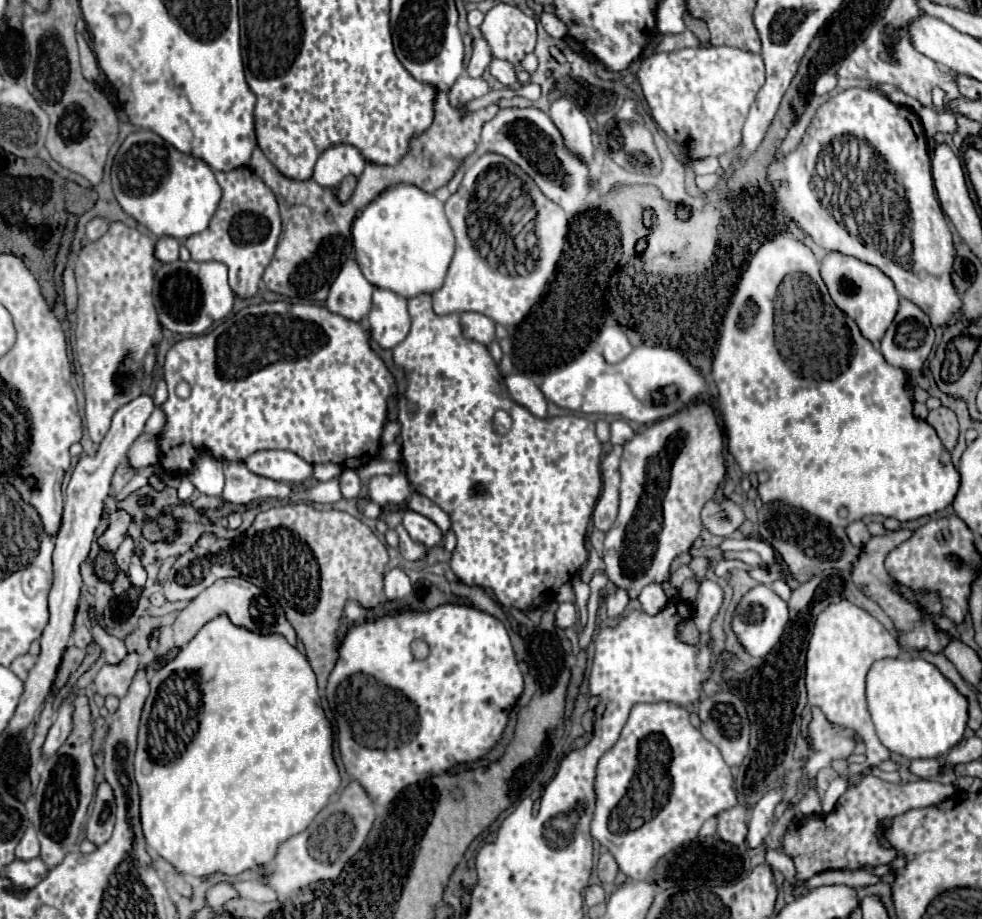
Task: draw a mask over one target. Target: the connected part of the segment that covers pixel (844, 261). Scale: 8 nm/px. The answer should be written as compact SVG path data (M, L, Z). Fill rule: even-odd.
M827 252L827 256L821 260L821 278L835 306L857 322L861 334L869 342L881 340L899 308L899 294L895 290L893 280L885 276L877 266L841 252Z

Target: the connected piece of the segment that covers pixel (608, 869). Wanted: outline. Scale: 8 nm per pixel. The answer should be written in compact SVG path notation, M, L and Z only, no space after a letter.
M605 852L605 854L601 854L601 858L599 858L599 880L601 882L613 882L613 878L615 878L615 874L617 874L617 864L615 864L615 860L611 858L611 854L609 852Z

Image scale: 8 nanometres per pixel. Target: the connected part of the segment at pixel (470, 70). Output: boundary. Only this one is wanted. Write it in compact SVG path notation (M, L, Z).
M475 36L473 38L473 56L469 60L469 66L467 66L467 74L471 78L479 78L483 74L483 70L489 66L489 62L493 60L491 56L491 48L489 44L485 42L483 36Z

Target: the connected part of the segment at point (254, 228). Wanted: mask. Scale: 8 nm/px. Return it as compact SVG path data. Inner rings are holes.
M247 166L231 172L215 172L215 178L223 190L217 212L207 230L187 238L185 248L191 252L191 260L195 262L223 262L229 268L229 286L233 294L239 298L251 298L257 294L263 270L269 266L277 246L281 232L279 206L271 188Z

